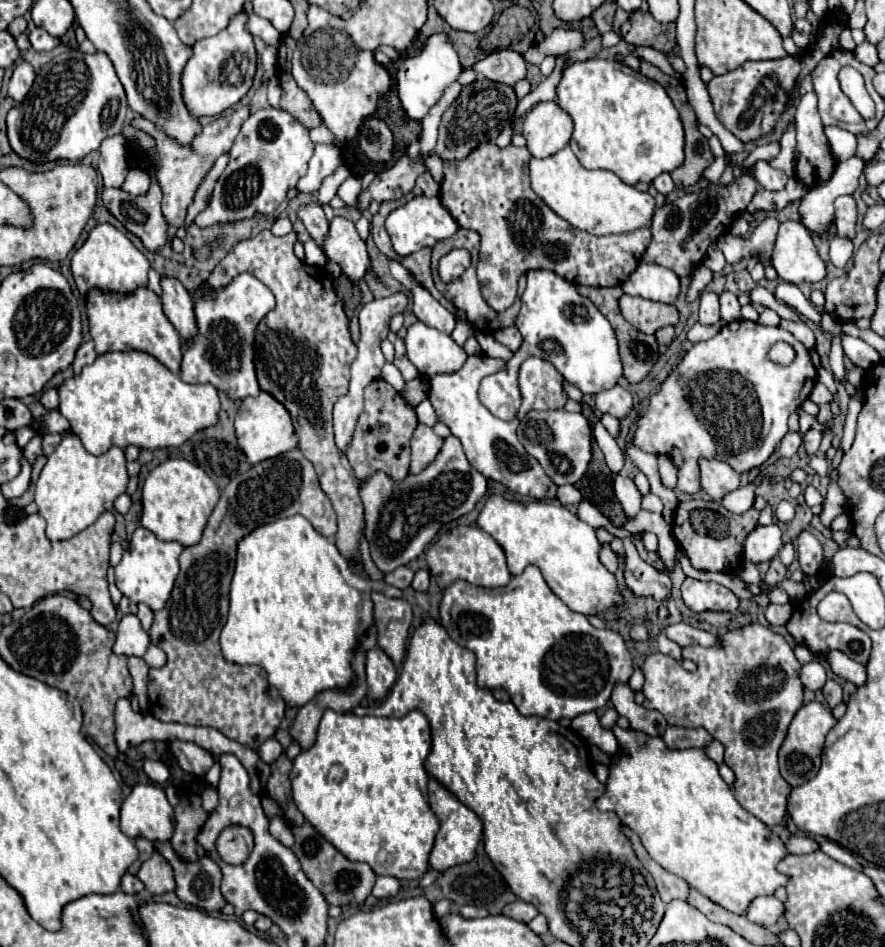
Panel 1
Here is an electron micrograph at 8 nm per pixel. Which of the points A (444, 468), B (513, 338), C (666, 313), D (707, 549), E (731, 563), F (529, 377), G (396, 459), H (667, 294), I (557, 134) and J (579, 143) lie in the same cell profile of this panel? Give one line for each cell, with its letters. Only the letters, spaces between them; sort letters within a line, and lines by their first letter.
A
B
C
D E
F
G
H
I
J

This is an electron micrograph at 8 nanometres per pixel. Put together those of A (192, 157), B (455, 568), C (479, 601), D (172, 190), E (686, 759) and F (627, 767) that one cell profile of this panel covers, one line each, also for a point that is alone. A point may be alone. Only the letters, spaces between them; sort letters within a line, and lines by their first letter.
A D
B
C
E F

